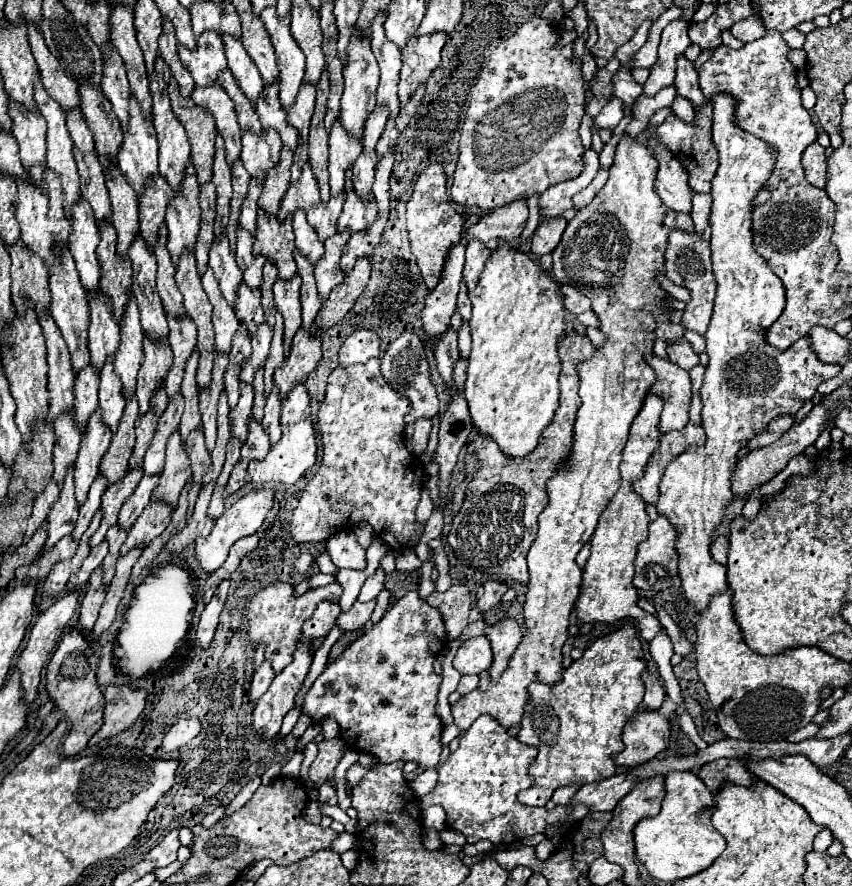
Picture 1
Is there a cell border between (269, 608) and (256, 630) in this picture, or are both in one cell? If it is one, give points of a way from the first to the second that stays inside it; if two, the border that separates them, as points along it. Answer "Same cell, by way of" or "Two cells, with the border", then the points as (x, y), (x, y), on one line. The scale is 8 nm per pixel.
Same cell, by way of (269, 619)

